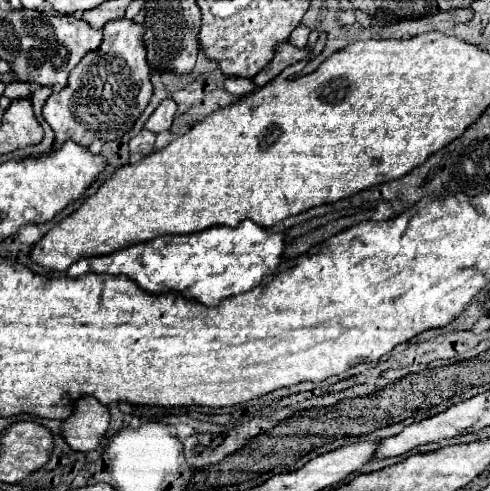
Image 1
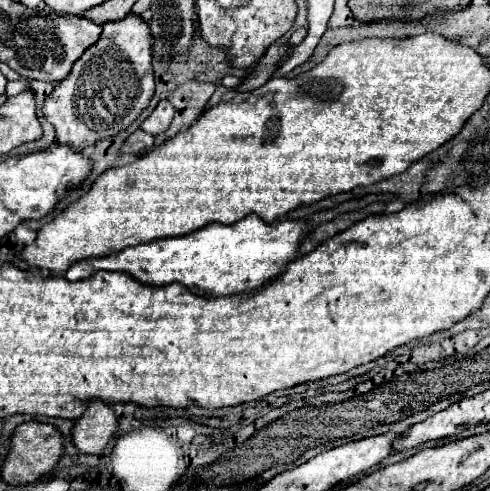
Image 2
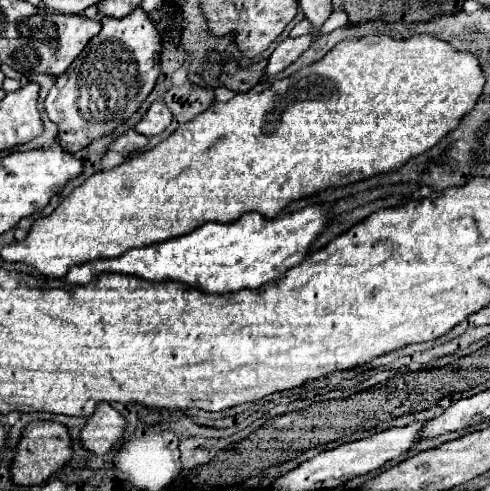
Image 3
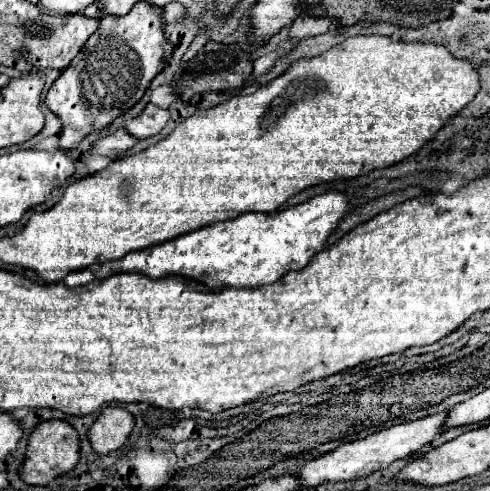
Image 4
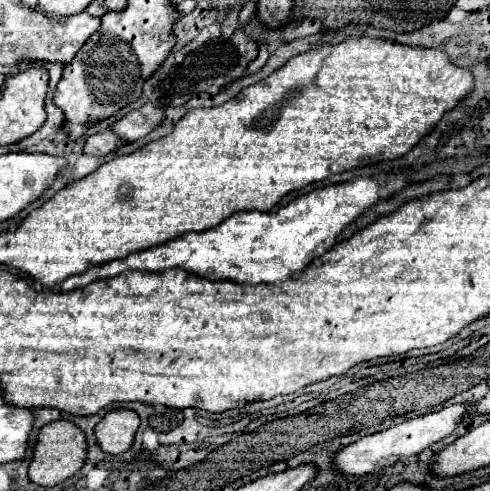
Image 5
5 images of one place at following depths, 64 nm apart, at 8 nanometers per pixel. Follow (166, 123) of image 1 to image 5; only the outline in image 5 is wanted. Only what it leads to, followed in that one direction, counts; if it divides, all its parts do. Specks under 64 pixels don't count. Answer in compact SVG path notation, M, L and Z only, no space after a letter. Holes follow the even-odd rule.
M146 104L138 110L132 110L130 114L126 114L124 118L116 120L110 130L116 136L122 136L124 142L134 142L142 136L146 136L156 124L160 124L164 118L164 110L156 104Z

